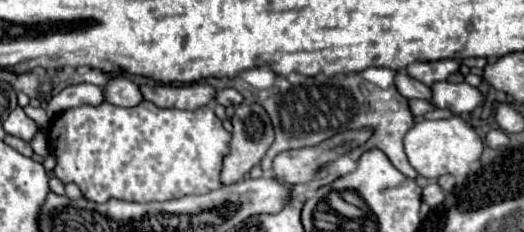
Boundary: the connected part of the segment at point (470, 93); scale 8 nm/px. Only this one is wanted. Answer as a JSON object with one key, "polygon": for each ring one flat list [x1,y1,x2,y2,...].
{"polygon":[[441,81,441,83,433,83,431,85,431,105,439,107,439,109,449,109,453,113,467,113,473,111,481,101,485,101,485,97,471,85,467,83,449,83,449,81]]}

